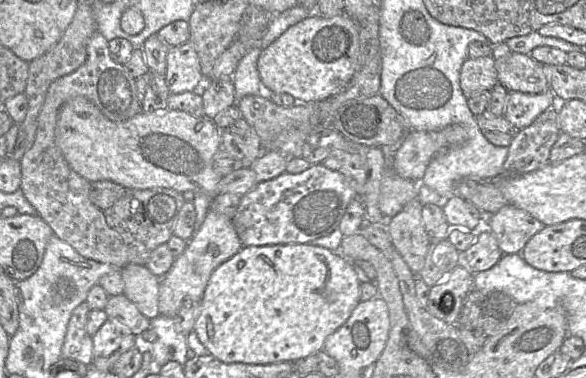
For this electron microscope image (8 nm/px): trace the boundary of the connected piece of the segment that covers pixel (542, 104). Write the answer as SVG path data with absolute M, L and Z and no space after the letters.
M551 90L539 94L509 92L504 117L516 130L521 130L555 104L555 95Z

